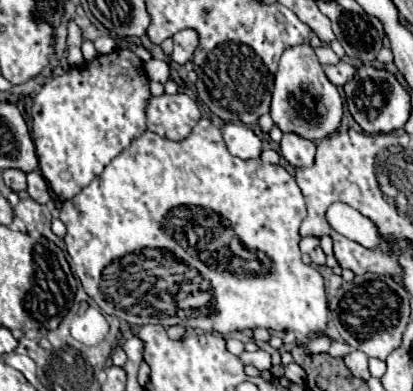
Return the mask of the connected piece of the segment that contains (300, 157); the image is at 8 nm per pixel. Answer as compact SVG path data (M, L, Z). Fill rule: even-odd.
M287 133L281 139L281 155L291 167L311 167L315 159L315 143L295 137L295 133Z

